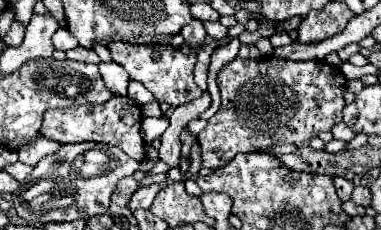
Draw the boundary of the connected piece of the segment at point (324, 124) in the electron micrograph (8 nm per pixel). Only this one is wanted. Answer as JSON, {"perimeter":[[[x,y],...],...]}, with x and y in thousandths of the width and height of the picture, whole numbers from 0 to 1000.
{"perimeter":[[[619,243],[609,270],[572,304],[572,383],[583,409],[577,478],[546,522],[541,557],[520,583],[520,626],[530,652],[530,730],[551,739],[588,730],[619,670],[682,661],[719,626],[798,626],[840,565],[866,565],[877,539],[887,539],[898,522],[898,470],[908,461],[898,426],[908,339],[887,296],[840,261],[766,270],[724,243],[640,261]]]}

